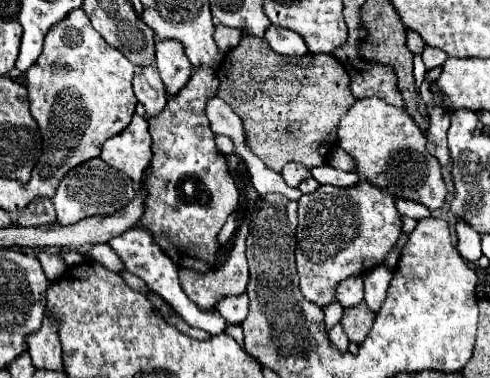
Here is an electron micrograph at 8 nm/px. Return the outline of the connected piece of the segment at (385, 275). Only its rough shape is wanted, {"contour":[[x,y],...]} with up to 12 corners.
{"contour":[[384,266],[362,276],[364,302],[378,312],[392,272]]}

